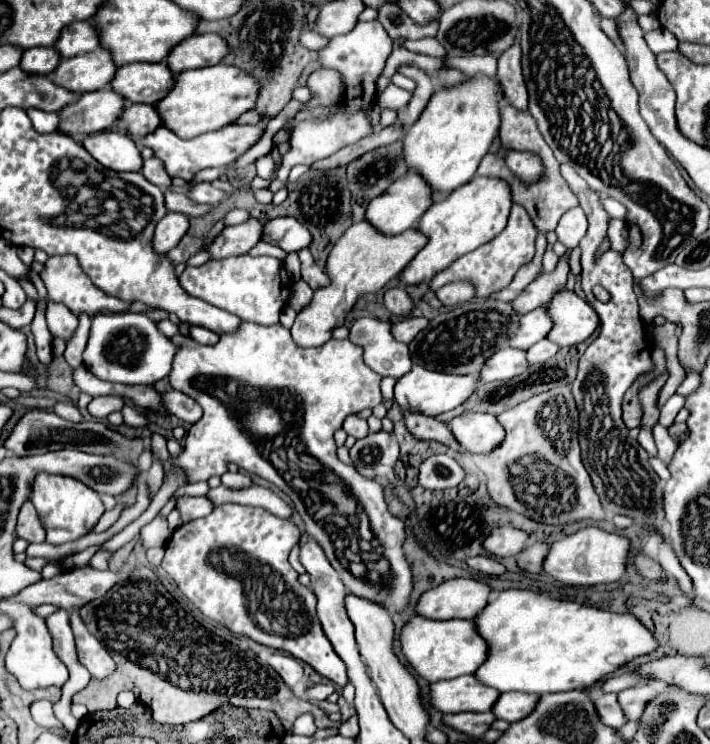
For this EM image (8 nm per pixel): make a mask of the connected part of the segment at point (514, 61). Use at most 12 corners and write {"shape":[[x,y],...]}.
{"shape":[[518,41],[498,57],[504,101],[528,107]]}

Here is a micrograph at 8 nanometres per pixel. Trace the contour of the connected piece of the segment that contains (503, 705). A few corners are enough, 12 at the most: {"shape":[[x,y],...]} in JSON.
{"shape":[[502,693],[492,711],[498,719],[524,719],[540,695]]}

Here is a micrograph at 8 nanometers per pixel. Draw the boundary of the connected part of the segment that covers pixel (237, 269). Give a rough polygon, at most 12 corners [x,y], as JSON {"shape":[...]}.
{"shape":[[274,257],[186,267],[188,295],[272,325],[292,279]]}

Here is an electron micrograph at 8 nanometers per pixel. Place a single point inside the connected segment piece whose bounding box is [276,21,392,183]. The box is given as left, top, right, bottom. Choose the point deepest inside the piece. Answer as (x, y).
(360, 55)

